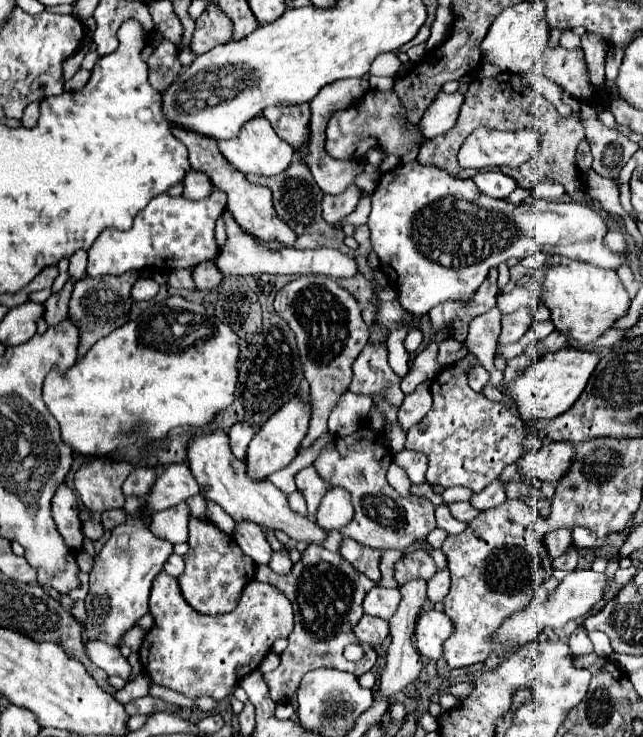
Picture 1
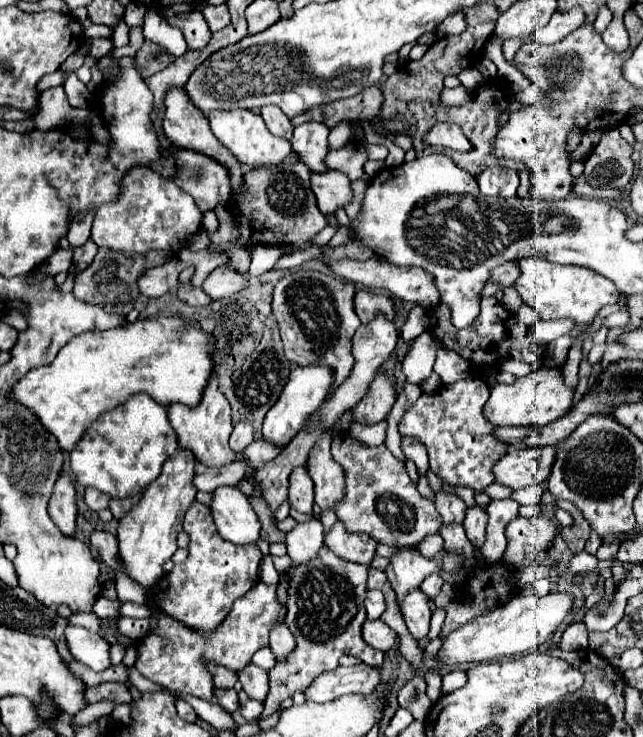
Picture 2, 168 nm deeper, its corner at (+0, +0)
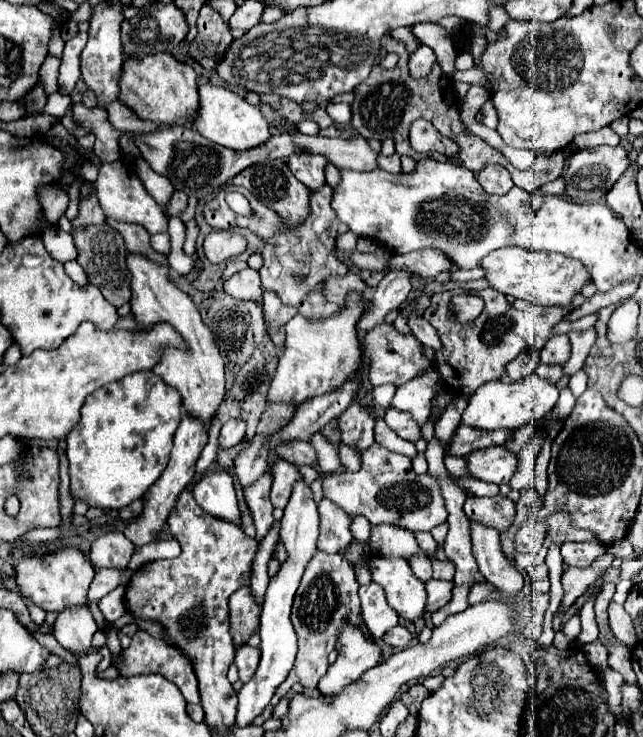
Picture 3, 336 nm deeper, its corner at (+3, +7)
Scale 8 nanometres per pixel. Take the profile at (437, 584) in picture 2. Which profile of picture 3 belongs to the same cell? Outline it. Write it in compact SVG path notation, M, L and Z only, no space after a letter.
M411 556L409 564L411 564L411 568L413 568L413 574L415 574L421 582L431 580L431 558L429 558L429 556Z

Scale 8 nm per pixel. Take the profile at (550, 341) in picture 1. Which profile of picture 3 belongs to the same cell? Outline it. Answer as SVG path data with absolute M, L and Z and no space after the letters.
M565 334L553 336L541 350L543 364L565 364L569 360L569 338Z

